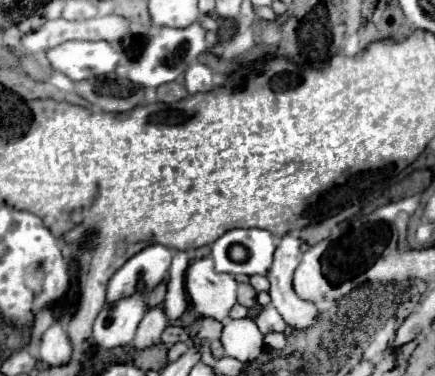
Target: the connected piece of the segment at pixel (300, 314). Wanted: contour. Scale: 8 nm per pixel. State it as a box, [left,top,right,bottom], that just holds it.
[267,236,317,328]

